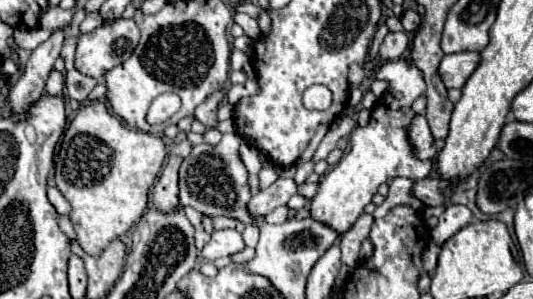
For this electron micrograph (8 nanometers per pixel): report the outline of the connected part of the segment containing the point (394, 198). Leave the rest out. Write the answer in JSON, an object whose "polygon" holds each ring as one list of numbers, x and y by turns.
{"polygon":[[394,178,394,182,390,184,390,192,388,192,388,198,380,204,380,206,376,206,376,210,372,212,372,216,374,218,382,218,382,216,386,216,388,214,388,210,392,210,394,206,398,206,398,204,408,204,408,206,412,206,412,208,424,208,424,204,420,202,420,200,416,200,416,198,412,198,410,196,410,188,412,188,412,184,414,184,414,180,410,180,410,178]]}

